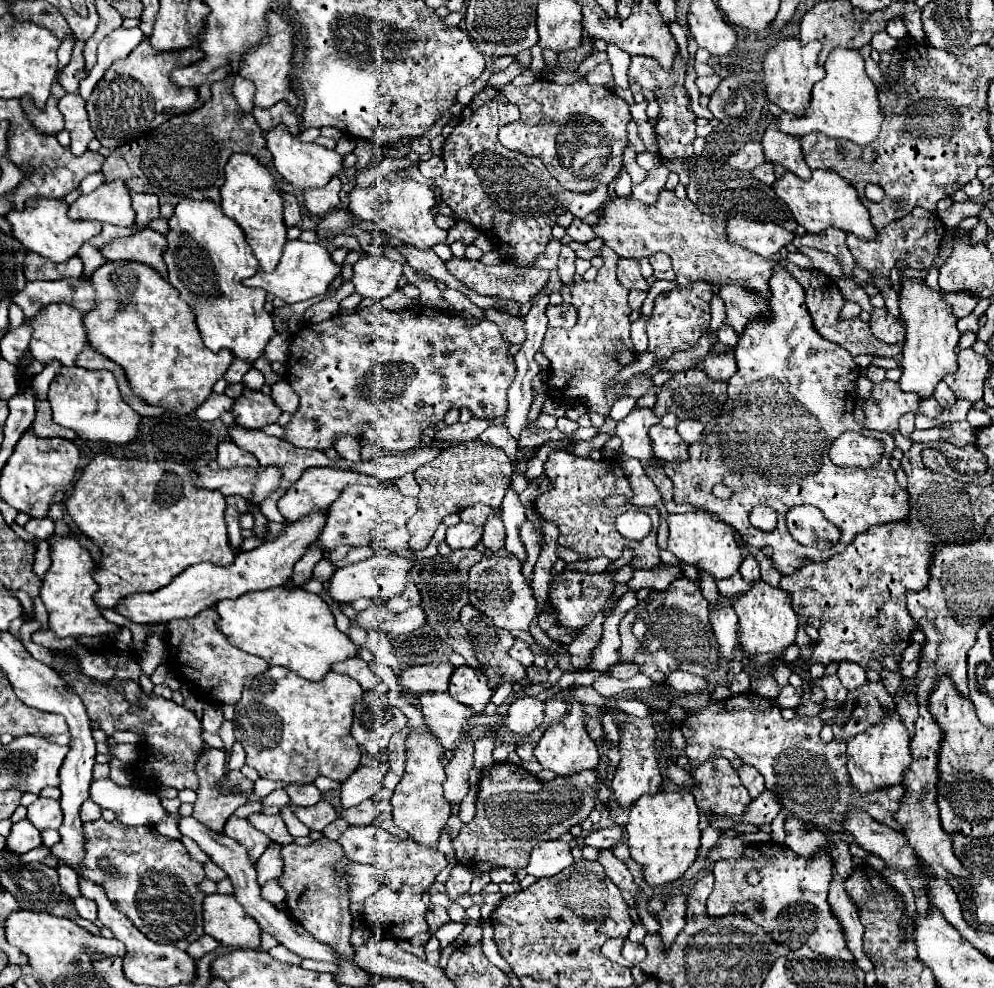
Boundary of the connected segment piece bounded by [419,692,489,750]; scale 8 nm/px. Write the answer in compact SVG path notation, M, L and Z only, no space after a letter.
M427 692L419 698L421 712L425 716L425 726L435 734L439 744L447 750L457 748L459 734L469 734L473 740L487 734L487 726L471 726L471 708L459 704L445 692Z

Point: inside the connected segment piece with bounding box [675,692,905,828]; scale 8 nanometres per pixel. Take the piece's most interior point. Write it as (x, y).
(810, 777)

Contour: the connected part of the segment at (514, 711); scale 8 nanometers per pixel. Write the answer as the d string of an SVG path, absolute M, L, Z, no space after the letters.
M531 696L519 698L511 704L505 726L517 734L531 734L537 726L541 726L545 716L543 710L545 710L545 704L541 700Z

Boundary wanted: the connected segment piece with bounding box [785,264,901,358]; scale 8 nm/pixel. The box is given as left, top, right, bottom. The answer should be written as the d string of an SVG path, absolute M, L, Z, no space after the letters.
M785 264L785 268L791 272L791 276L803 286L805 290L805 304L807 304L807 310L813 318L813 326L815 330L827 338L829 342L835 342L839 346L843 346L851 356L859 356L859 354L869 354L869 356L885 356L885 358L899 358L901 354L901 344L883 344L881 340L877 340L873 334L871 334L871 328L867 322L855 318L855 320L841 320L839 318L839 312L843 308L843 296L835 284L833 278L829 278L827 274L823 274L821 270L803 270L803 268L797 268L795 264Z

